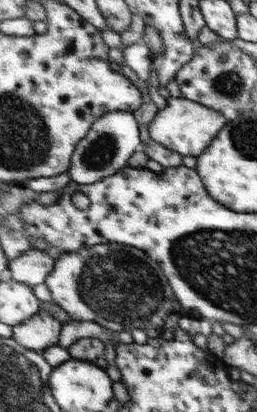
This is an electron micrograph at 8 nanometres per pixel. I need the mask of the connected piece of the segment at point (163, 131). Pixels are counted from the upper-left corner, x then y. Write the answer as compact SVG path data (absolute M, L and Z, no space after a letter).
M170 97L168 107L160 110L149 128L151 137L162 145L182 155L192 155L198 158L206 153L206 149L214 143L214 139L220 135L230 120L225 113L206 107L203 103L184 97Z

